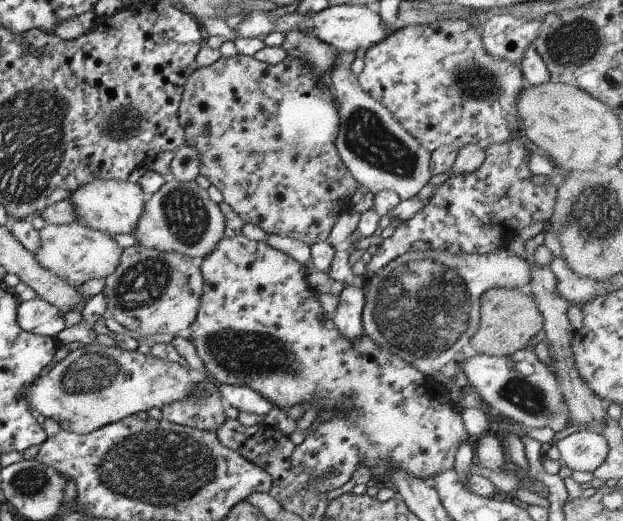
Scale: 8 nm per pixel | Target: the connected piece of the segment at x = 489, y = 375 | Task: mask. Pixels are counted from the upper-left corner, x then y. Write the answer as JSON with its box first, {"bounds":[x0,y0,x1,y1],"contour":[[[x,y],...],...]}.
{"bounds":[458,349,570,433],"contour":[[[468,349],[458,355],[458,361],[463,382],[479,393],[492,412],[522,423],[528,429],[550,427],[558,433],[570,425],[559,381],[534,351],[522,349],[504,357],[478,354]]]}

